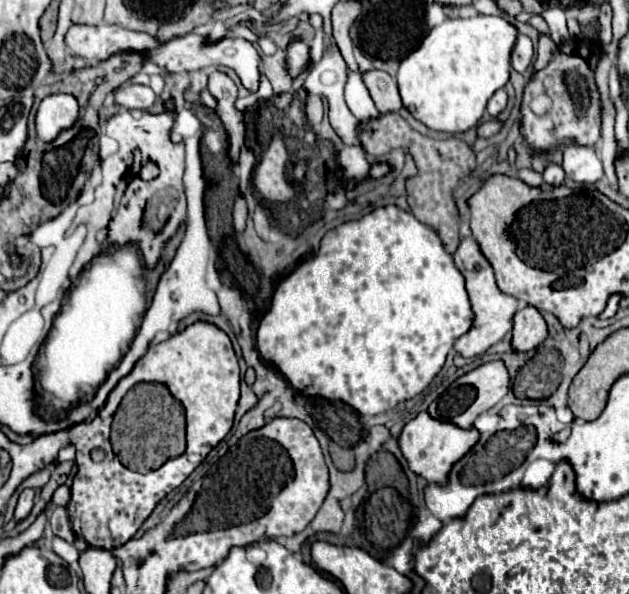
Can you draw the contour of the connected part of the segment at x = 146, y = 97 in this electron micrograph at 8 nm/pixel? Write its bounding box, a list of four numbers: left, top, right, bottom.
[115,83,157,111]

